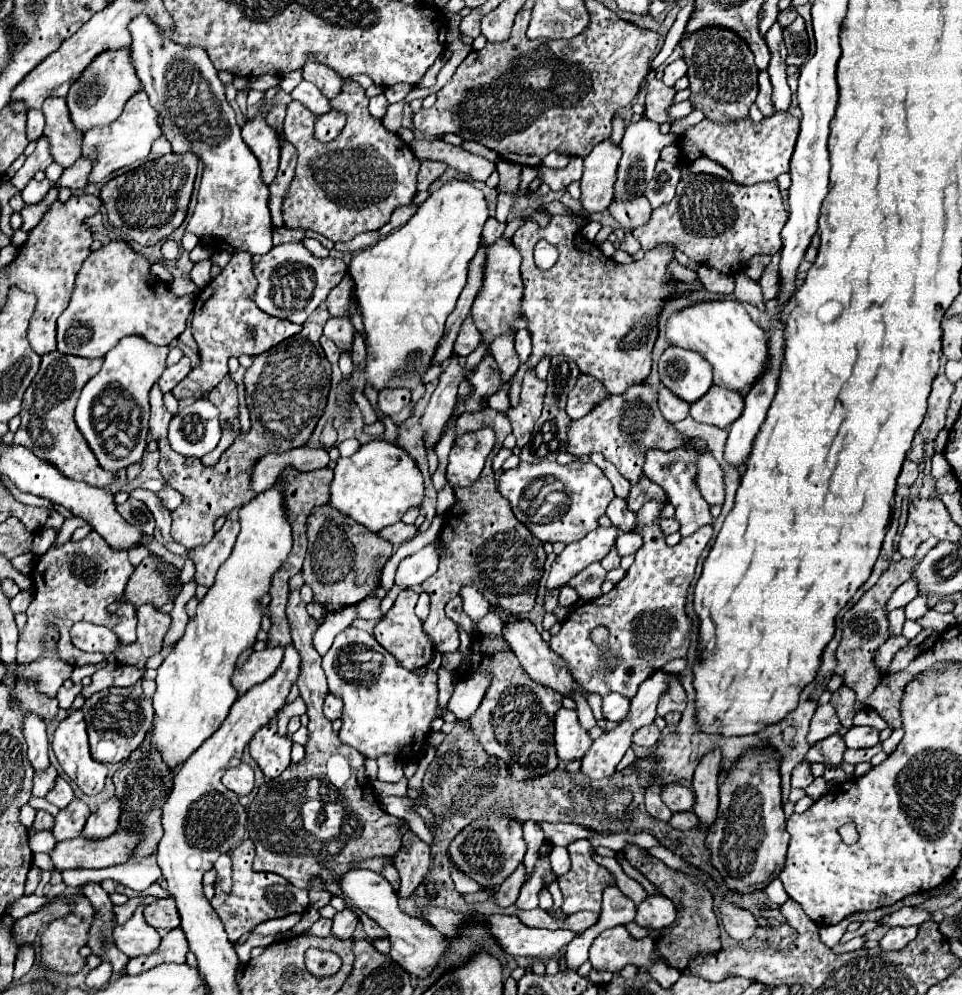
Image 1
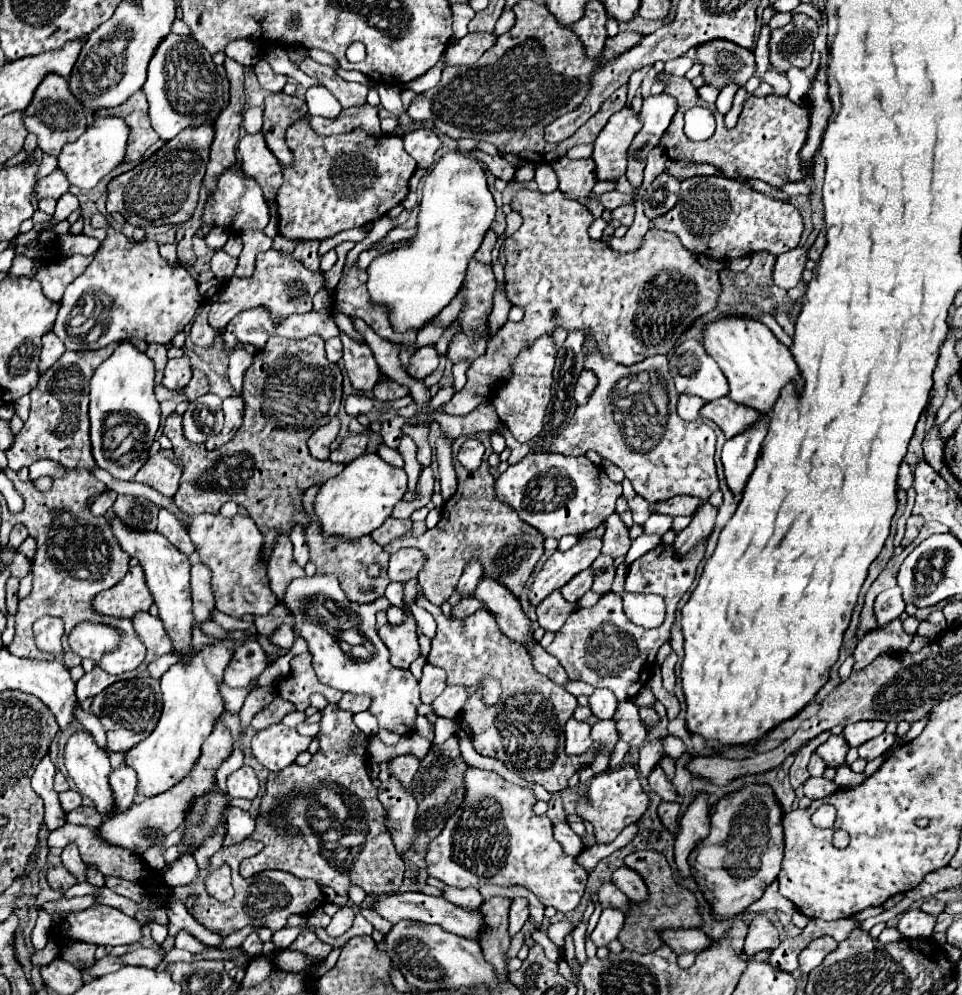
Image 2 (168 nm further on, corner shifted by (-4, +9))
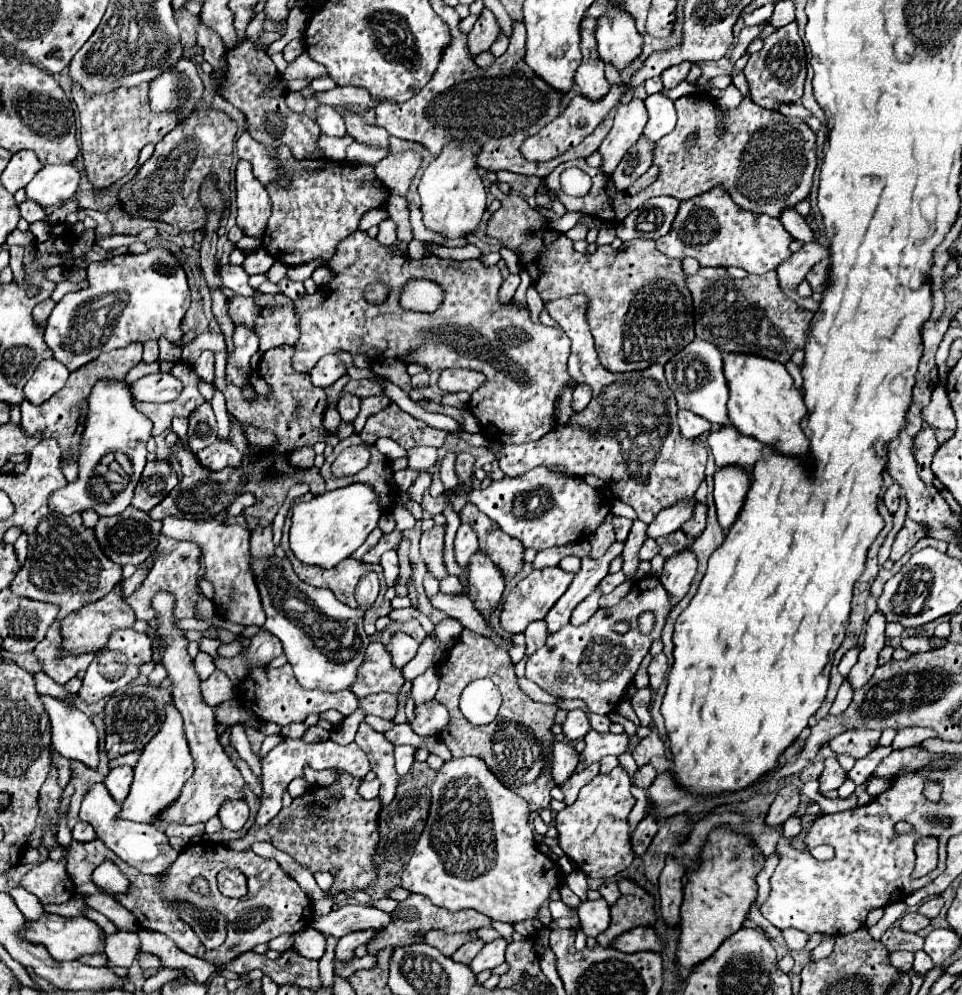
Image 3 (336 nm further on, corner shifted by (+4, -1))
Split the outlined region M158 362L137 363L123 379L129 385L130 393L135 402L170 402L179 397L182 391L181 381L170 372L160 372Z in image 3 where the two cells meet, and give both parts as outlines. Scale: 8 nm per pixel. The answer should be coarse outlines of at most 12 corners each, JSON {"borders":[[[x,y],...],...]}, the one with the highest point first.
{"borders":[[[142,360],[127,372],[123,382],[133,384],[143,376],[159,372],[158,362]],[[155,372],[129,385],[135,402],[170,402],[181,381]]]}

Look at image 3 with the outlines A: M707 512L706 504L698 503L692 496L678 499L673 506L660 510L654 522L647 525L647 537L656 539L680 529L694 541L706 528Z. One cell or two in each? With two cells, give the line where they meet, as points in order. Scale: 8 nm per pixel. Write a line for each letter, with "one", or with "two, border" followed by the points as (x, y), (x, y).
A: two, border (697, 502), (692, 516), (680, 529)

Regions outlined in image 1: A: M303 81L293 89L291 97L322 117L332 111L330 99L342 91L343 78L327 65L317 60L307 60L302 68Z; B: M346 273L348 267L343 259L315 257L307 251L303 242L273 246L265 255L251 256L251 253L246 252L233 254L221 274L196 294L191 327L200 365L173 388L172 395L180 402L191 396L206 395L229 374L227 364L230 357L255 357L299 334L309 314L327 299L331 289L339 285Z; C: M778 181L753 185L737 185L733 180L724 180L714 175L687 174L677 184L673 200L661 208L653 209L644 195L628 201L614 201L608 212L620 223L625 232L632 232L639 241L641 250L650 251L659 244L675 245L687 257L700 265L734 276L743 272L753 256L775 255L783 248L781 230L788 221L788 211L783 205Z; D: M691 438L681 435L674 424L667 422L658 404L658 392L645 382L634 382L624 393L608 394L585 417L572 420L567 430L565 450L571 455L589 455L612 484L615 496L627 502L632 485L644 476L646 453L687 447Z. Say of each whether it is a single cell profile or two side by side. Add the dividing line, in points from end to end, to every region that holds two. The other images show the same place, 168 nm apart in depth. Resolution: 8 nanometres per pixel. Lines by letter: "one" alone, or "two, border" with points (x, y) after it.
A: two, border (304, 80), (314, 84), (329, 99)
B: two, border (252, 256), (251, 270), (256, 286), (251, 299), (272, 316), (302, 324)
C: two, border (654, 209), (644, 224), (631, 231)
D: two, border (589, 455), (599, 452), (631, 485)

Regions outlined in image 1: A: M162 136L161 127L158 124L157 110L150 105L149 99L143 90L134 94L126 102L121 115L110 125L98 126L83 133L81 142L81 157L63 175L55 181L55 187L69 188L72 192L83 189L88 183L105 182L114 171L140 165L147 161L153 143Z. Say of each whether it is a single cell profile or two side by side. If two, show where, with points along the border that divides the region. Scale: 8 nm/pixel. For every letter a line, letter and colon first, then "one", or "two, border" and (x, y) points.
A: two, border (81, 157), (85, 156), (91, 161), (91, 168), (86, 180), (87, 183)

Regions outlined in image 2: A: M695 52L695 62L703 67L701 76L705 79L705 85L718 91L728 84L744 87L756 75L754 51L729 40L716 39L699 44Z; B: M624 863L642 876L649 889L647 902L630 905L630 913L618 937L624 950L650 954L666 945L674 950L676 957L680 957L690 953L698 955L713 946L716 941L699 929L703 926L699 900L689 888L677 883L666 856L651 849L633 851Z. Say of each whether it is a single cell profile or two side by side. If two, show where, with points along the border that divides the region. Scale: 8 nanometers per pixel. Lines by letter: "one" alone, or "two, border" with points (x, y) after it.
A: one
B: two, border (698, 929), (666, 929), (660, 935), (665, 944)

